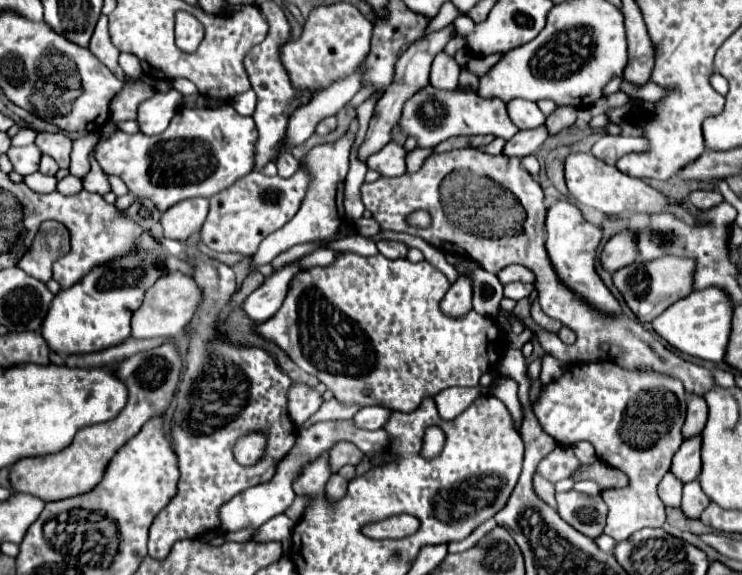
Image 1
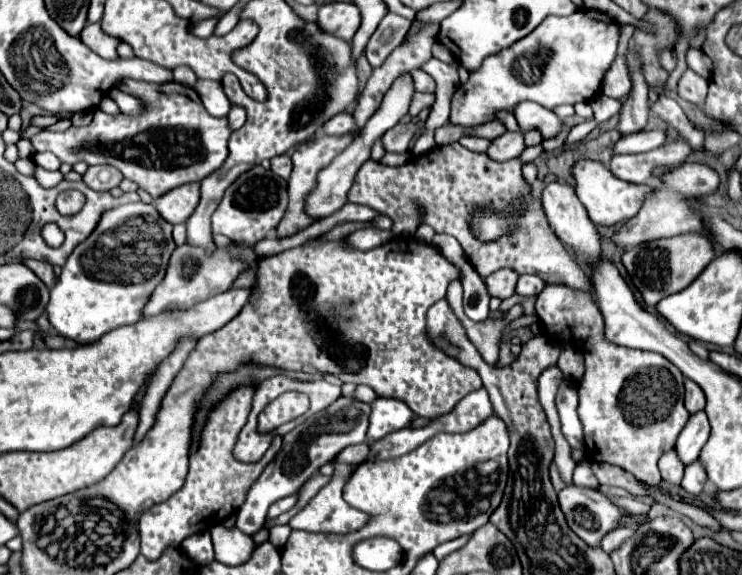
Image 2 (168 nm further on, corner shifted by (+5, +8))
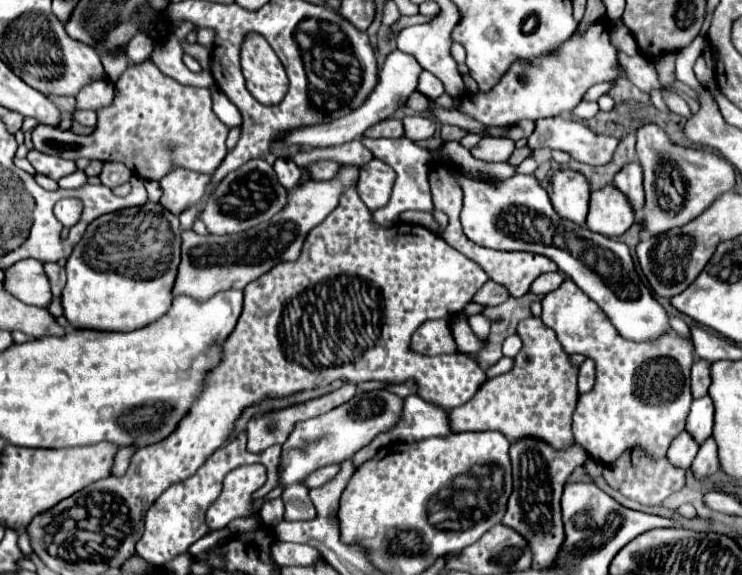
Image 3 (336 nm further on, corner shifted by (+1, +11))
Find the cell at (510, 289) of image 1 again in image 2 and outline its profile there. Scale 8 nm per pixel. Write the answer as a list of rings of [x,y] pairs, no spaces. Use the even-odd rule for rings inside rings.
[[[521,275],[517,281],[517,293],[519,295],[539,295],[541,289],[545,289],[545,281],[539,275]]]

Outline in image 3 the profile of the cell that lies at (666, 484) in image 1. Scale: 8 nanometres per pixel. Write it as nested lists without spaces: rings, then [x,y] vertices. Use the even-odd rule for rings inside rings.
[[[681,432],[677,436],[677,440],[673,440],[673,444],[667,450],[667,458],[677,466],[677,468],[685,468],[689,470],[695,454],[699,450],[699,444],[695,440],[691,440],[691,436],[687,432]]]

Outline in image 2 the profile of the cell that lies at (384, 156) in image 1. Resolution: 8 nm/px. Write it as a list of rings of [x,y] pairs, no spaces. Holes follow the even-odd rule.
[[[397,123],[395,127],[391,127],[383,135],[385,151],[391,151],[391,153],[407,153],[409,143],[417,135],[417,131],[419,131],[419,127],[415,123]]]

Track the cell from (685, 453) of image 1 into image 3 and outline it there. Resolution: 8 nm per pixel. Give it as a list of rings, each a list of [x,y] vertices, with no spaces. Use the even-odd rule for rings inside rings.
[[[709,396],[693,400],[685,430],[693,436],[693,440],[697,444],[703,444],[711,436],[711,430],[713,430],[713,402],[711,402]]]

